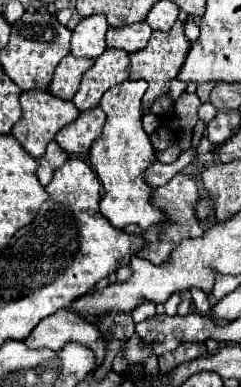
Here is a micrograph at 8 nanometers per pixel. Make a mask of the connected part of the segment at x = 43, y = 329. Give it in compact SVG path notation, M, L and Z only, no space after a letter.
M58 310L50 318L44 318L24 342L28 348L48 348L54 352L62 350L66 342L80 342L94 352L98 366L106 358L106 340L100 330L82 314L70 310Z

